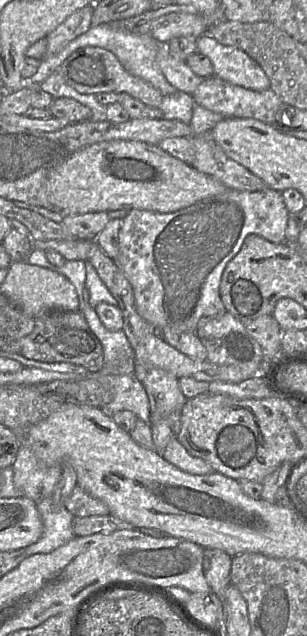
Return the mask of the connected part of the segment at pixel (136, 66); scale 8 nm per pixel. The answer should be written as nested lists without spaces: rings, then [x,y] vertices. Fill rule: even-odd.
[[[110,25],[91,26],[87,32],[66,44],[60,52],[48,58],[41,59],[38,71],[30,80],[32,82],[42,83],[52,73],[58,70],[65,59],[77,49],[86,46],[99,46],[111,51],[127,72],[151,84],[159,90],[163,96],[171,95],[175,93],[177,89],[167,81],[158,63],[158,55],[162,45],[165,44],[167,46],[167,43],[149,37],[150,36],[143,34],[133,34],[133,36],[131,36],[122,31],[115,31],[115,28]]]

